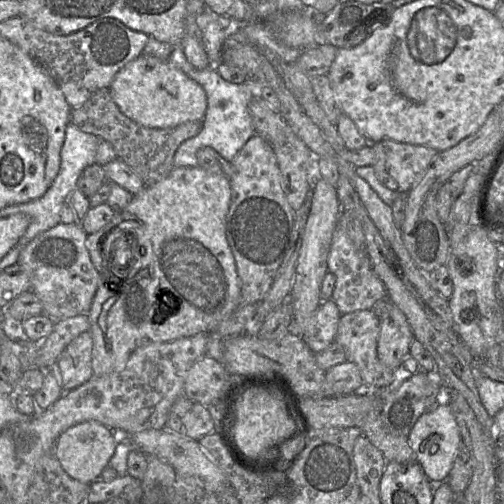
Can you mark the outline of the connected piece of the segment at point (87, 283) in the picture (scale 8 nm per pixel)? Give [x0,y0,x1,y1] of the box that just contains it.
[17,222,98,321]

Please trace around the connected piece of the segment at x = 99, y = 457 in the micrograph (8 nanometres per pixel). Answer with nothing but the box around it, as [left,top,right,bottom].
[54,420,117,484]

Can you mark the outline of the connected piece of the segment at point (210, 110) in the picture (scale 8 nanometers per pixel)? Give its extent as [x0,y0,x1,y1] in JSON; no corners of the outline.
[168,46,260,167]

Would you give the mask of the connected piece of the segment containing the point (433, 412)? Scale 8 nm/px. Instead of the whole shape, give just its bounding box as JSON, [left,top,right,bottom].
[408,402,462,484]

